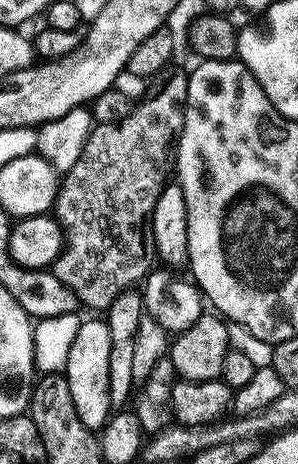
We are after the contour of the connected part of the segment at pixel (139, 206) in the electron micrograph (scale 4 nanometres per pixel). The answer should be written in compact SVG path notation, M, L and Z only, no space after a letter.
M167 72L165 76L157 82L157 84L159 83L158 90L156 90L155 93L148 94L142 102L139 100L137 104L135 104L132 112L128 114L123 121L108 123L107 125L95 124L88 135L88 139L84 143L84 147L80 151L80 159L76 159L76 163L72 163L72 167L61 178L58 186L58 198L54 200L52 213L58 224L62 226L64 248L62 254L54 260L52 271L56 275L56 279L60 279L64 284L70 287L72 292L78 297L79 302L81 302L85 308L87 305L88 308L99 309L99 311L109 309L111 303L118 298L119 294L125 292L127 287L141 282L146 274L151 272L152 264L150 265L150 257L152 261L152 253L148 248L148 234L150 232L149 215L156 207L156 199L160 199L163 188L168 181L168 178L166 178L166 164L168 164L169 161L171 164L172 146L175 144L178 134L182 131L182 115L186 104L186 92L188 91L188 76L185 72L169 73L170 72Z

